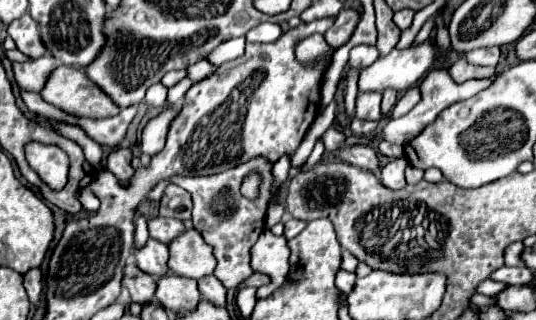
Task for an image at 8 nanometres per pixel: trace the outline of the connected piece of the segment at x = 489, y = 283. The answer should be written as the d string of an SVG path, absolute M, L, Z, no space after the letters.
M483 280L479 286L477 286L477 294L485 294L485 296L493 296L497 290L501 292L507 284L499 284L499 282L493 282L493 280Z

